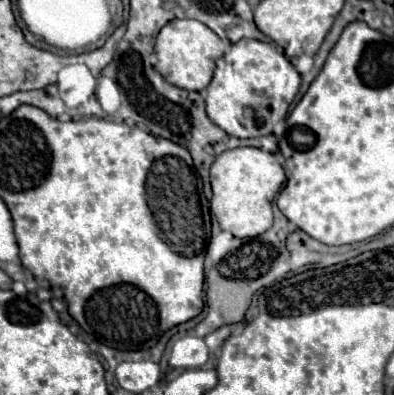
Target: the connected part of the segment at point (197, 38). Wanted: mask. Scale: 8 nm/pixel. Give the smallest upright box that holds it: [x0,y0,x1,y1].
[155,20,225,92]

